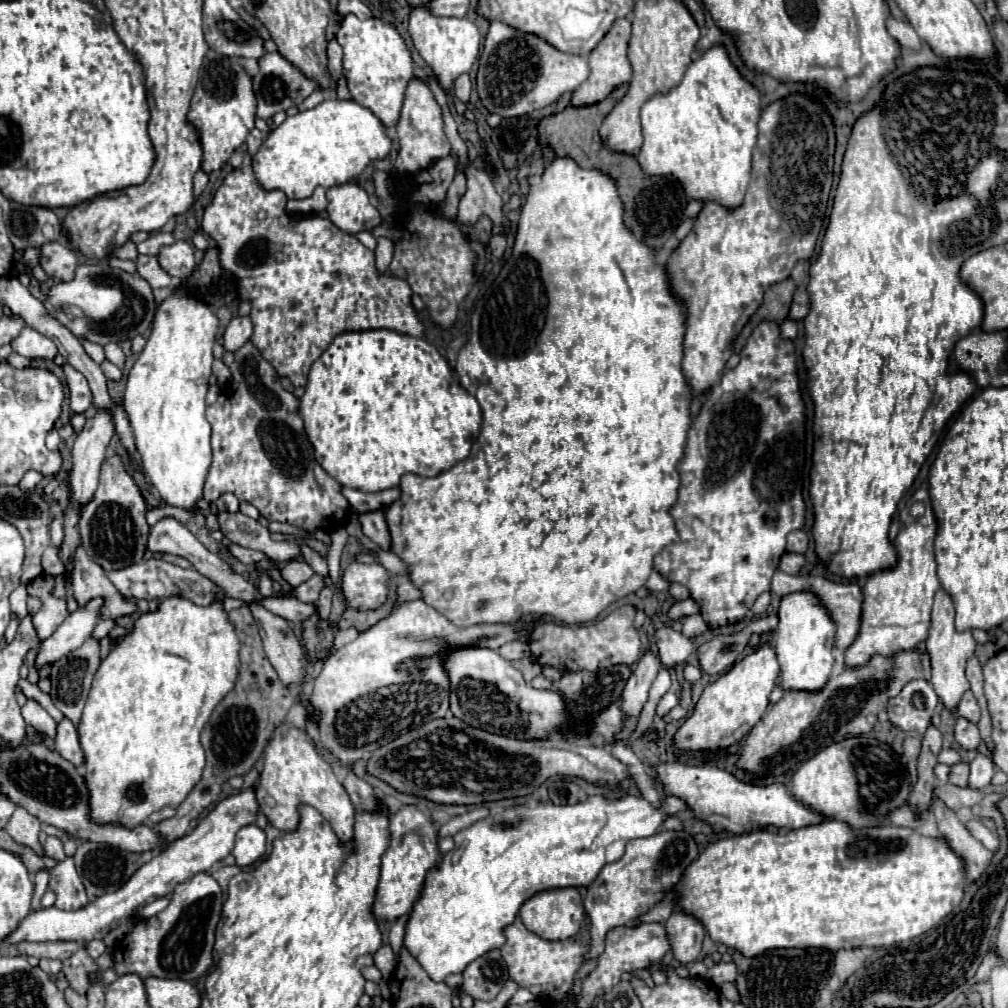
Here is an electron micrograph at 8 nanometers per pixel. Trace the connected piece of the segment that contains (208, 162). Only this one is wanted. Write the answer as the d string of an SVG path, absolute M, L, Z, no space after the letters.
M210 50L200 68L200 78L188 118L200 132L200 142L204 150L202 170L210 174L212 170L222 168L232 152L244 144L248 132L254 128L256 96L252 90L252 78L238 62Z

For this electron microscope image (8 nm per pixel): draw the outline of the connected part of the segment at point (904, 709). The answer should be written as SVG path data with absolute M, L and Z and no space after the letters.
M912 680L908 682L900 696L892 700L894 704L888 706L888 718L900 730L916 730L920 734L926 732L932 712L938 704L938 696L930 682L926 680Z

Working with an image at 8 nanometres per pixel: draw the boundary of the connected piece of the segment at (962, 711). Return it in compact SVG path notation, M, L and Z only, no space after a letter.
M966 692L966 694L962 696L962 700L960 700L960 704L958 704L958 714L960 714L962 718L978 724L978 720L980 720L980 708L978 708L976 698L974 698L972 692Z

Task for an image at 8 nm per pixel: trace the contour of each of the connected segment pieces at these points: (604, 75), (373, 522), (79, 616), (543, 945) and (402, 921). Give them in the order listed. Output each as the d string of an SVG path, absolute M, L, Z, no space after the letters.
M626 18L622 20L616 20L614 26L610 28L610 32L600 40L600 44L590 52L588 56L588 64L590 64L590 76L584 84L580 84L576 90L574 90L574 96L572 96L572 104L574 106L588 106L588 104L596 104L600 100L604 100L616 86L624 84L624 82L630 82L632 78L632 66L630 66L630 60L628 60L628 42L630 42L630 32L632 32L632 26Z
M382 510L378 512L368 512L368 514L360 514L362 520L362 530L364 534L384 552L392 550L392 538L388 534L388 524L386 524L386 516Z
M92 598L78 610L74 610L62 624L60 628L40 644L38 648L38 658L36 658L36 668L44 664L52 664L58 658L66 656L68 652L80 648L86 638L92 636L98 620L100 620L100 610L104 606L104 598Z
M516 918L516 922L510 924L510 932L506 934L506 944L500 948L500 952L508 964L510 978L518 986L528 988L542 1002L556 1002L570 990L572 978L582 962L586 948L588 948L588 920L574 938L568 938L564 942L548 942L526 930L520 918Z
M407 913L396 920L389 933L389 943L394 950L396 961L398 961L399 959L399 951L403 944L403 939L405 935L405 925L409 919L409 916L410 913Z

